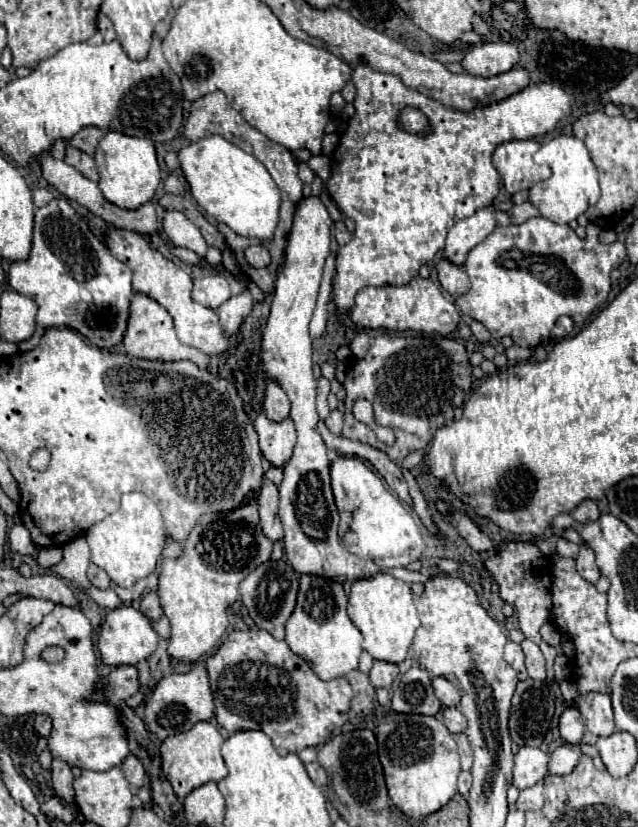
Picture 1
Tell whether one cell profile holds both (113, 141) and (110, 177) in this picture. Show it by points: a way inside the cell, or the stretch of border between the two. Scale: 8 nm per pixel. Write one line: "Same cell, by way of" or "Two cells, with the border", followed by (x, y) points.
Same cell, by way of (120, 155)

